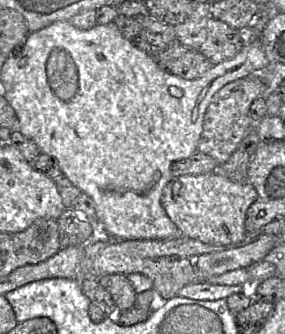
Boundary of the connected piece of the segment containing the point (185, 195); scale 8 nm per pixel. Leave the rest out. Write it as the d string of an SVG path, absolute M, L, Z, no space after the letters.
M218 171L172 178L163 189L161 204L181 233L205 244L235 246L247 238L246 213L258 193L249 183L229 180Z

